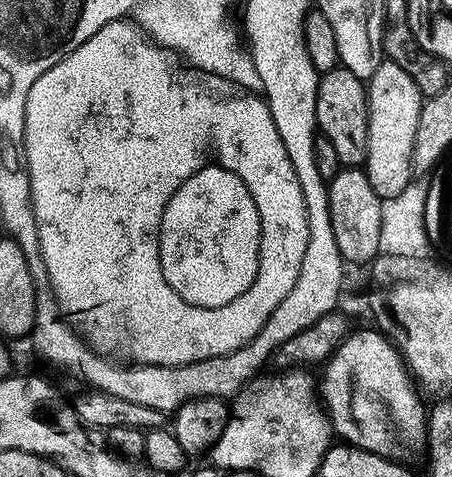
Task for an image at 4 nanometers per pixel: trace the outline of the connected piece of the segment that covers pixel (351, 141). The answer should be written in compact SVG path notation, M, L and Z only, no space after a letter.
M341 67L321 74L316 91L316 119L318 120L317 132L332 143L343 166L365 166L368 147L368 99L366 81L363 78L352 75L352 71Z

